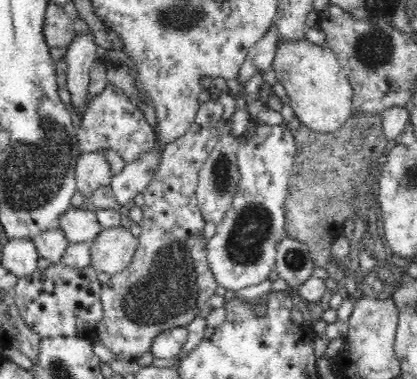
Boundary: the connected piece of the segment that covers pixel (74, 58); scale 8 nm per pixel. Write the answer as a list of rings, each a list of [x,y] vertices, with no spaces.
[[[76,35],[72,43],[61,52],[68,65],[67,89],[71,93],[71,104],[75,111],[84,111],[88,107],[88,85],[90,85],[90,67],[97,60],[98,45],[94,36]]]

